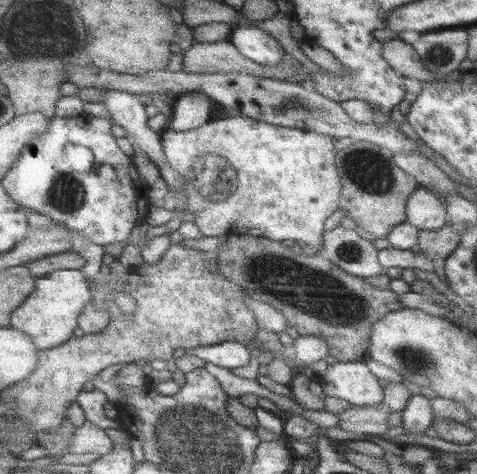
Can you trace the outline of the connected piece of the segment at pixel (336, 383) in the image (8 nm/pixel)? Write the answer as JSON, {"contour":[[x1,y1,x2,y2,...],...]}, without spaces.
{"contour":[[365,361,343,362,328,365,323,375,311,375,321,383,325,396,336,396,348,400,352,406,373,406,385,398,385,387,369,370]]}

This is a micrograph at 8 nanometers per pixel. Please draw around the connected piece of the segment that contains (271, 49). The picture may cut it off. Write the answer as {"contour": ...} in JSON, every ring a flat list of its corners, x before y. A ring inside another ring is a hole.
{"contour":[[236,26,231,42,251,60,277,66,285,58,285,47,270,33,257,26]]}

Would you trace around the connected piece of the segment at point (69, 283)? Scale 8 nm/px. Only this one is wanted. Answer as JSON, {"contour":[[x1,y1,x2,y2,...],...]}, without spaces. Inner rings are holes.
{"contour":[[61,270,38,277,37,288,12,314,15,329,29,334,37,348,47,350,61,346,79,334,81,313,93,300,92,288,86,275,79,270],[21,310,21,312,19,312]]}

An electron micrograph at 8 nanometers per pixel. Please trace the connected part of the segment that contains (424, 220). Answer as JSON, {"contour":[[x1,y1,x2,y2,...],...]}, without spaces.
{"contour":[[421,186,409,200,407,206,409,224,420,231,439,230,449,223,449,214,445,203,439,196]]}

